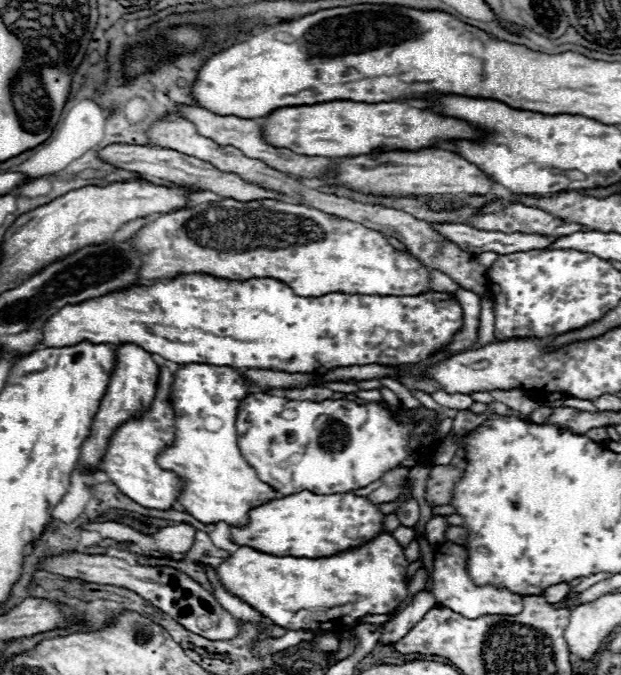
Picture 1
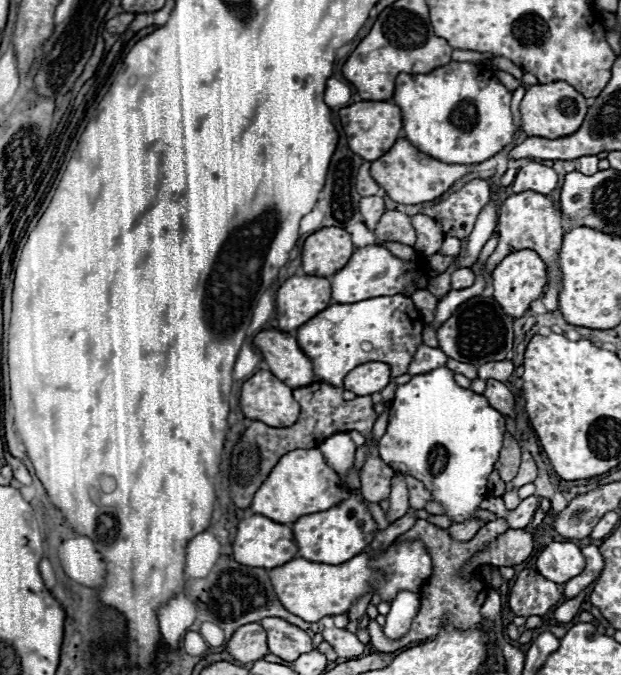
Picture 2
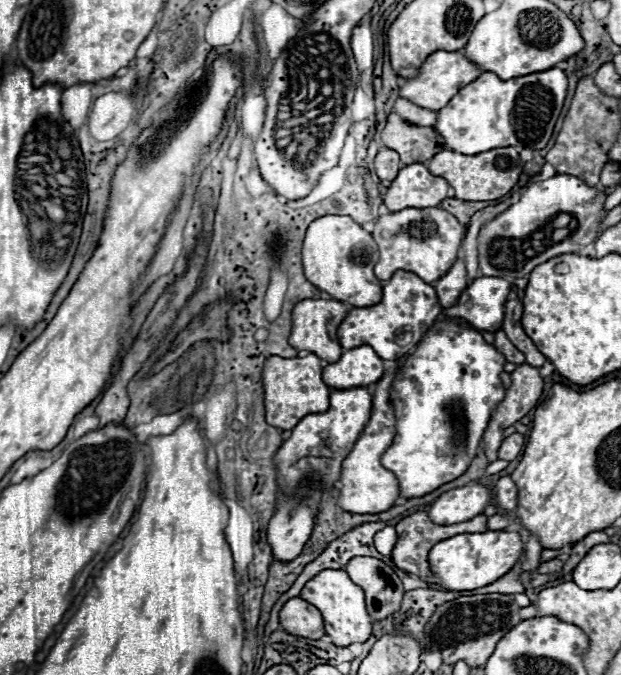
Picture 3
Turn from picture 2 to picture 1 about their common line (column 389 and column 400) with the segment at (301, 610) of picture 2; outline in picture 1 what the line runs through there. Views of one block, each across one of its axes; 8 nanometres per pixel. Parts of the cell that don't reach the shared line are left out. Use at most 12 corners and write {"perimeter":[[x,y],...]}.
{"perimeter":[[392,534],[330,558],[240,546],[228,592],[286,630],[352,628],[408,594]]}

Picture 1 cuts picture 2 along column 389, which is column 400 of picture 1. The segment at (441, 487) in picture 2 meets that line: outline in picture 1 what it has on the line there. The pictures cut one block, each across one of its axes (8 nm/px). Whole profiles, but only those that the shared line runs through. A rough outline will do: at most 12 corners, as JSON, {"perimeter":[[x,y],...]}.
{"perimeter":[[256,392],[236,442],[284,496],[344,494],[434,448],[436,412]]}

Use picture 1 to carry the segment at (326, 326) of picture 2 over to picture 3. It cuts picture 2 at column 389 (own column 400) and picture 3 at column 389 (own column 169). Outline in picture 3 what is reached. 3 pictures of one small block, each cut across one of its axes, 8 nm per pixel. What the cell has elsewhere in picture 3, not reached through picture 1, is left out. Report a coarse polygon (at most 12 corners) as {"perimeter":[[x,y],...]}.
{"perimeter":[[398,270],[384,296],[352,308],[344,350],[408,354],[442,314],[436,290]]}

